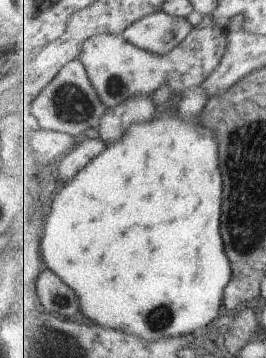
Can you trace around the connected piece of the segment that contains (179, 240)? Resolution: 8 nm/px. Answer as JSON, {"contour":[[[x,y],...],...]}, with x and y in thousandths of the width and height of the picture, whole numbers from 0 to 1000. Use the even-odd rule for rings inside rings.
{"contour":[[[658,307],[658,318],[654,318],[654,321],[650,321],[650,318],[609,318],[609,321],[602,321],[602,324],[590,324],[590,327],[583,327],[583,330],[575,330],[575,335],[571,335],[571,338],[568,338],[568,341],[556,341],[556,344],[545,344],[545,346],[530,346],[530,344],[515,344],[515,346],[504,346],[504,349],[496,349],[496,355],[492,355],[492,358],[489,358],[489,360],[485,360],[485,363],[481,363],[481,372],[477,372],[477,374],[474,374],[474,377],[466,377],[466,380],[462,380],[462,383],[459,383],[459,385],[455,385],[455,388],[447,388],[447,391],[444,391],[444,394],[440,394],[440,397],[436,397],[436,399],[432,399],[432,402],[421,402],[421,405],[402,405],[402,411],[395,411],[395,419],[387,419],[387,425],[380,425],[380,430],[372,430],[372,436],[361,436],[361,439],[357,439],[357,441],[353,441],[353,444],[350,444],[350,447],[346,447],[346,450],[342,450],[342,453],[338,453],[338,455],[335,455],[335,458],[331,458],[331,461],[327,461],[327,464],[323,464],[323,466],[320,466],[320,469],[312,469],[312,475],[305,475],[305,480],[297,480],[297,486],[289,486],[289,492],[286,492],[286,494],[282,494],[282,497],[278,497],[278,500],[274,500],[274,503],[271,503],[271,506],[267,506],[267,508],[263,508],[263,511],[252,511],[252,514],[244,514],[244,520],[218,520],[218,522],[211,522],[211,525],[207,525],[207,528],[203,528],[203,534],[199,534],[199,536],[195,536],[195,542],[192,542],[192,547],[188,547],[188,553],[184,553],[184,587],[180,587],[180,592],[177,592],[177,612],[173,612],[173,615],[169,615],[169,637],[165,637],[165,642],[162,642],[162,659],[158,659],[158,665],[154,665],[154,676],[150,676],[150,696],[154,696],[154,709],[158,709],[158,712],[162,712],[162,726],[165,726],[165,729],[169,729],[169,737],[173,737],[173,749],[184,749],[184,751],[192,751],[192,754],[195,754],[195,757],[199,757],[199,760],[203,760],[203,763],[207,763],[207,765],[218,765],[218,768],[226,768],[226,774],[229,774],[229,777],[233,777],[233,779],[241,779],[241,785],[244,785],[244,788],[248,788],[248,791],[256,791],[256,796],[259,796],[259,799],[263,799],[263,802],[271,802],[271,807],[274,807],[274,810],[289,810],[289,827],[293,827],[293,830],[297,830],[297,832],[301,832],[301,852],[305,852],[305,860],[308,860],[308,877],[312,877],[312,880],[316,880],[316,883],[323,883],[323,885],[327,885],[327,888],[335,888],[335,894],[350,894],[350,899],[353,899],[353,902],[365,902],[365,905],[368,905],[368,908],[380,908],[380,911],[395,911],[395,916],[425,916],[425,922],[455,922],[455,927],[477,927],[477,933],[508,933],[508,939],[523,939],[523,944],[538,944],[538,950],[560,950],[560,953],[583,953],[583,955],[590,955],[590,953],[602,953],[602,950],[605,950],[605,947],[624,947],[624,944],[635,944],[635,941],[711,941],[711,939],[714,939],[714,936],[733,936],[733,933],[737,933],[737,930],[748,930],[748,927],[756,927],[756,925],[763,925],[763,922],[767,922],[767,919],[778,919],[778,916],[782,916],[782,913],[786,913],[786,911],[797,911],[797,908],[801,908],[801,905],[805,905],[805,902],[808,902],[808,899],[812,899],[812,894],[816,894],[816,891],[823,891],[823,888],[827,888],[827,885],[823,885],[823,883],[831,883],[831,877],[823,877],[823,872],[831,872],[831,855],[838,855],[838,852],[846,852],[846,849],[842,849],[842,816],[846,816],[846,807],[850,807],[850,804],[853,804],[853,799],[857,799],[857,793],[861,793],[861,791],[865,791],[865,785],[868,785],[868,782],[872,782],[872,765],[876,765],[876,757],[880,757],[880,754],[876,754],[876,746],[872,746],[872,732],[868,732],[868,729],[865,729],[865,721],[861,721],[861,718],[857,718],[857,704],[853,704],[853,701],[850,701],[850,698],[846,698],[846,673],[842,673],[842,659],[838,659],[838,656],[835,656],[835,642],[831,642],[831,564],[838,564],[838,559],[831,559],[831,553],[838,553],[838,492],[831,492],[831,469],[823,469],[823,447],[827,447],[827,441],[823,441],[823,408],[816,408],[816,391],[808,391],[808,374],[805,374],[805,369],[801,369],[801,366],[797,366],[797,363],[793,363],[793,360],[778,360],[778,358],[774,358],[774,355],[763,355],[763,352],[759,352],[759,346],[756,346],[756,344],[752,344],[752,335],[748,335],[748,332],[744,332],[744,335],[741,335],[741,338],[729,338],[729,341],[726,341],[726,344],[718,344],[718,341],[714,341],[714,338],[695,338],[695,335],[692,335],[692,332],[680,332],[680,330],[677,330],[677,327],[673,327],[673,324],[669,324],[669,307]]]}

